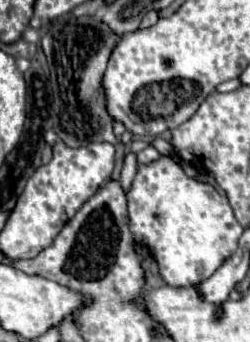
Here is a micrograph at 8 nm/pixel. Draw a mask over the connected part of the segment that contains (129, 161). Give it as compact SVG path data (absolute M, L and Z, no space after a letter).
M131 152L131 154L125 156L125 166L123 166L123 172L121 172L121 186L123 186L125 192L131 190L135 172L137 172L137 166L135 166L135 154Z

